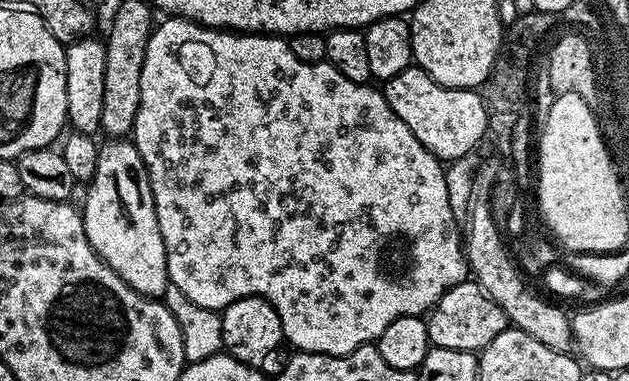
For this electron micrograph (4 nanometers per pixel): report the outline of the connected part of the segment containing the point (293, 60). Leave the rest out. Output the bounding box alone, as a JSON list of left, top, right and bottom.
[131,16,469,356]

